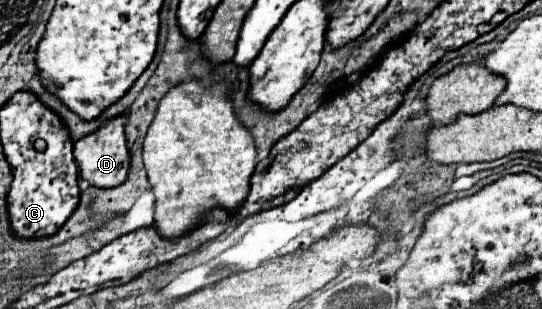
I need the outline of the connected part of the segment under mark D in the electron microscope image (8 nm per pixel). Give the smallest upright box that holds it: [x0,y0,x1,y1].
[73,114,131,188]

